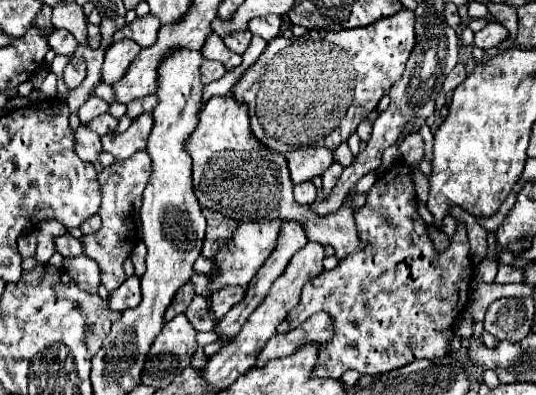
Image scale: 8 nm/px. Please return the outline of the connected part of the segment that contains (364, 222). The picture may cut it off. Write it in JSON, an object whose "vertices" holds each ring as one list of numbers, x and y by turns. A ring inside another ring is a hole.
{"vertices":[[395,163,391,169,387,169,379,179,377,183,371,187,369,195,367,195,367,201,363,207,359,207,355,211,355,223,357,223,357,231,359,231,359,237,361,241,367,243,367,247,359,253,353,253,353,255,347,255,345,259,339,261,339,265,331,271,323,271,321,275,317,275,315,279,311,279,309,283,305,283,303,287,303,295,301,295,301,301,299,305,289,311,289,321,291,321,291,329,299,327,309,315,317,313,317,311,325,311,333,317,333,329,335,329,335,335,331,341,323,343,321,349,319,349,319,363,315,365,315,377,331,377,331,379,341,379,341,375,349,369,355,369,359,373,383,373,383,371,393,371,393,369,399,369,407,363,413,363,415,359,435,359,435,357,441,357,447,353,447,341,453,337,453,327,455,327,455,319,459,317,459,313,465,311,467,307,467,301,469,301,469,283,473,279,473,265,471,265,471,259,469,259,469,241,467,241,467,229,465,229,465,223,463,221,457,221,457,229,455,229,455,235,449,239,449,247,445,251,437,251,433,247,433,241,429,237,429,231,427,231,427,223,419,217,417,213,417,197,415,197,415,181,413,181,413,171,409,165,405,163]]}

